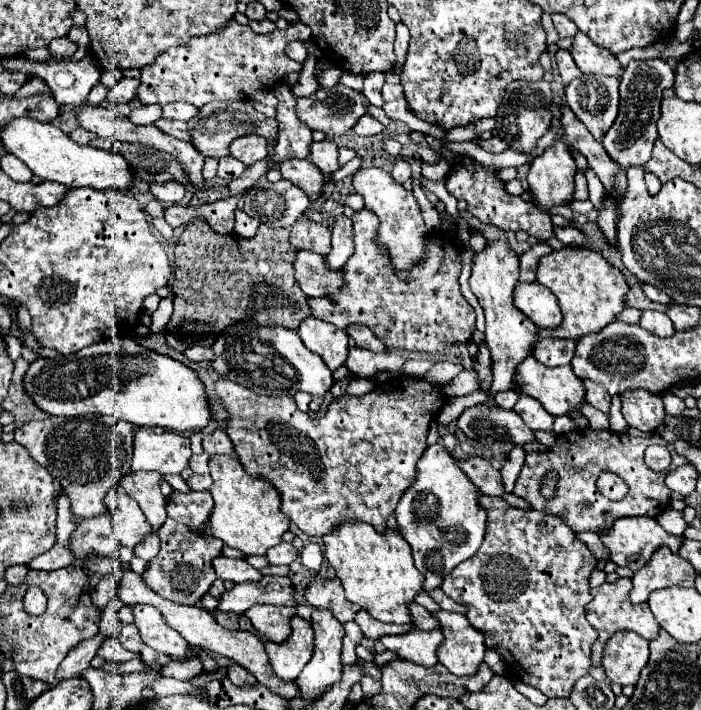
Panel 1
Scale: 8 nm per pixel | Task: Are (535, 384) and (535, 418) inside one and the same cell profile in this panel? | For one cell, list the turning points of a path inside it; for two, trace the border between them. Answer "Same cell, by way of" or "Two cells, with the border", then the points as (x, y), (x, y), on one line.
Two cells, with the border (520, 392), (537, 399), (551, 415), (555, 416)

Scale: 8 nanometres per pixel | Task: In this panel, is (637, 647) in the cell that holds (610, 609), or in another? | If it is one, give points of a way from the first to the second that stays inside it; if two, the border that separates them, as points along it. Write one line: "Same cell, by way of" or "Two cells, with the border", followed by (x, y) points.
Two cells, with the border (602, 667), (605, 645), (617, 631), (629, 630), (630, 632), (638, 633), (650, 642)

